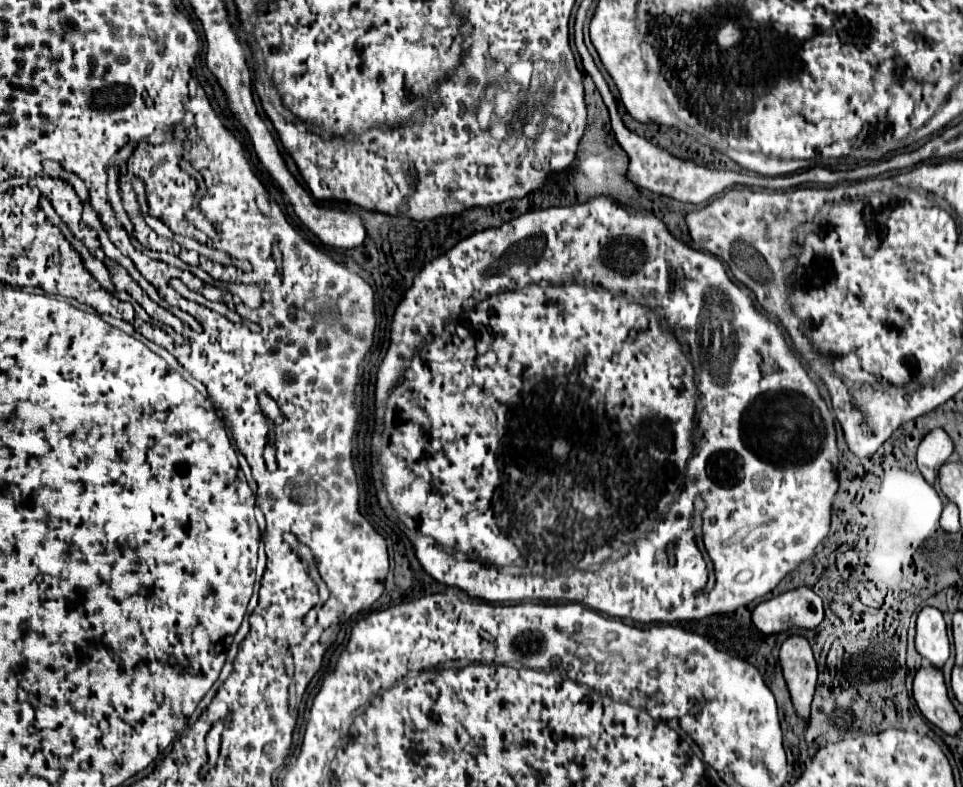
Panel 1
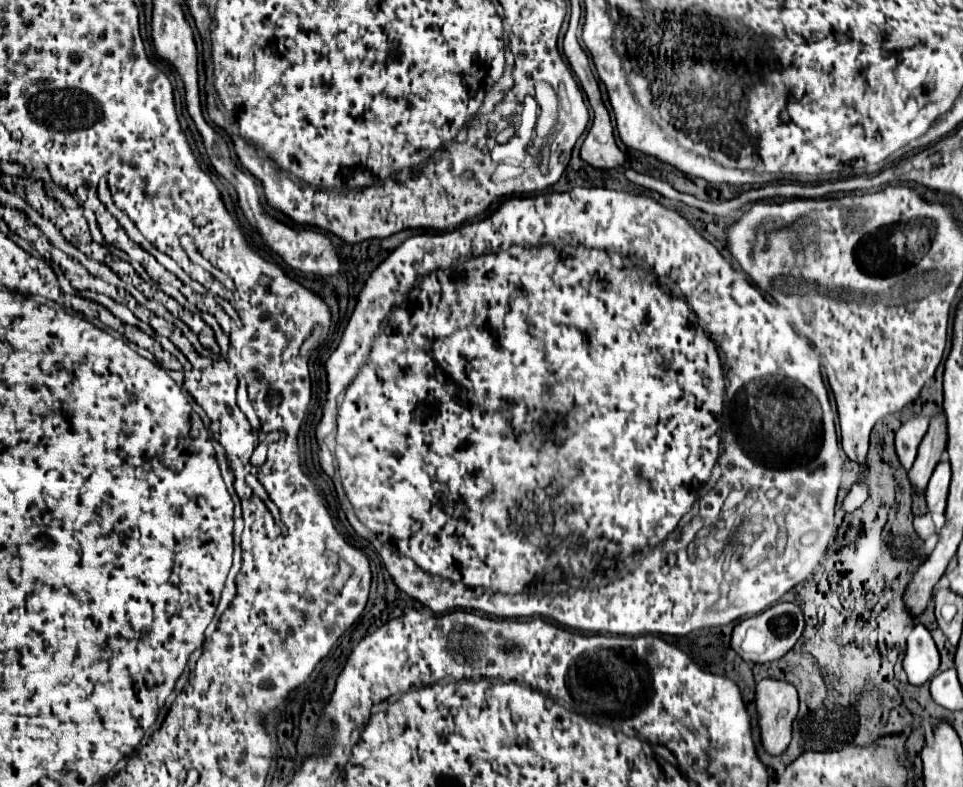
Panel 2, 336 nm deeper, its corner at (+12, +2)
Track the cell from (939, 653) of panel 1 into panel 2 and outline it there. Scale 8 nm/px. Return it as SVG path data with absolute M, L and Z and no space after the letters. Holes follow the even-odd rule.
M915 624L913 632L907 638L907 652L903 660L903 668L909 676L909 682L913 686L925 684L935 676L935 672L939 670L939 664L941 664L939 650L929 630L923 624Z

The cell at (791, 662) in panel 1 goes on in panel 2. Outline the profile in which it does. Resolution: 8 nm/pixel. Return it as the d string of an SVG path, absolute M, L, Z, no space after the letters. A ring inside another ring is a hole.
M761 680L755 690L759 738L767 754L779 756L791 742L791 724L799 710L797 690L783 680Z

